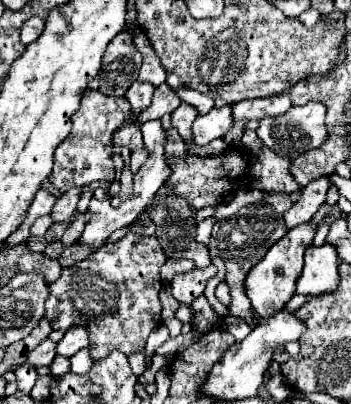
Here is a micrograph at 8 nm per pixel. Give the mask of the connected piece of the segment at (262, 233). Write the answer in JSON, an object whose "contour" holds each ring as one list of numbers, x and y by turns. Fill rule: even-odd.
{"contour":[[263,192,263,200,251,206,241,208,235,216,225,218,225,220,217,220,213,226,213,234,211,234,211,246,209,252,223,258,225,266,227,266,227,278,225,282,231,286,231,304,229,304,229,314,243,318,247,324,253,324,253,308,249,304,249,298,245,294,245,278,249,274,249,270,261,262,261,258,265,256,265,252,279,240,283,238,285,226,281,224,281,216,285,210,289,210,293,206,291,202,291,194,287,192]]}

